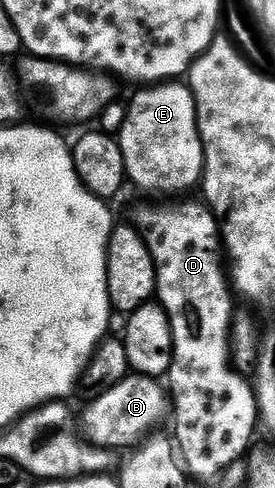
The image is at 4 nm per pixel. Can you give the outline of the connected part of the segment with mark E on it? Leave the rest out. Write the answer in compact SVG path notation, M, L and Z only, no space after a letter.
M153 83L142 89L145 89L142 93L134 95L133 102L128 102L125 121L119 130L126 178L141 189L159 193L179 193L183 189L193 189L196 185L198 188L205 176L205 152L201 132L197 129L197 100L193 92L185 83Z

